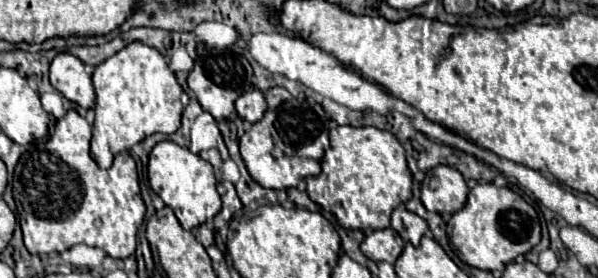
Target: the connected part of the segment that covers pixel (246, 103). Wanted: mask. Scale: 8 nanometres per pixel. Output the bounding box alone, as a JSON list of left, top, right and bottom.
[235,89,267,123]

